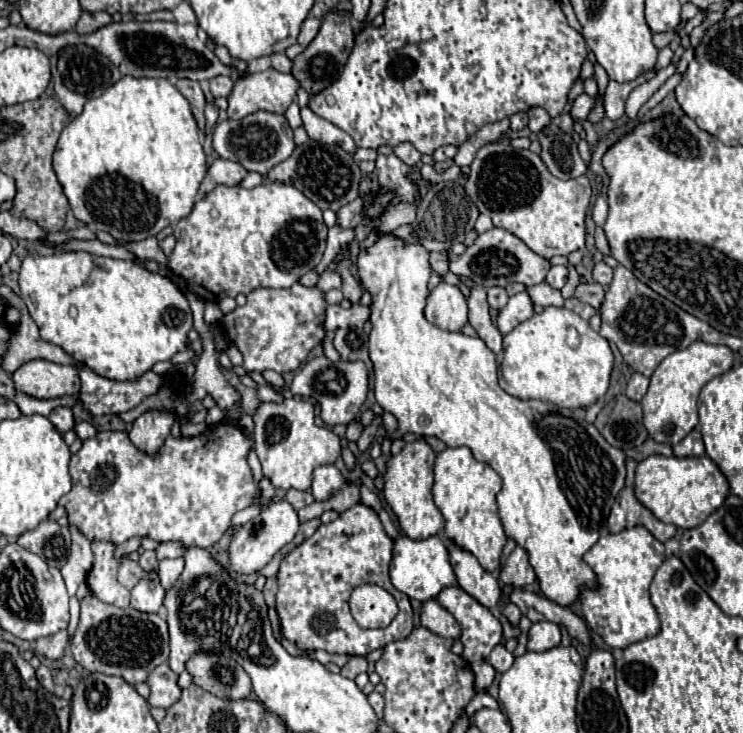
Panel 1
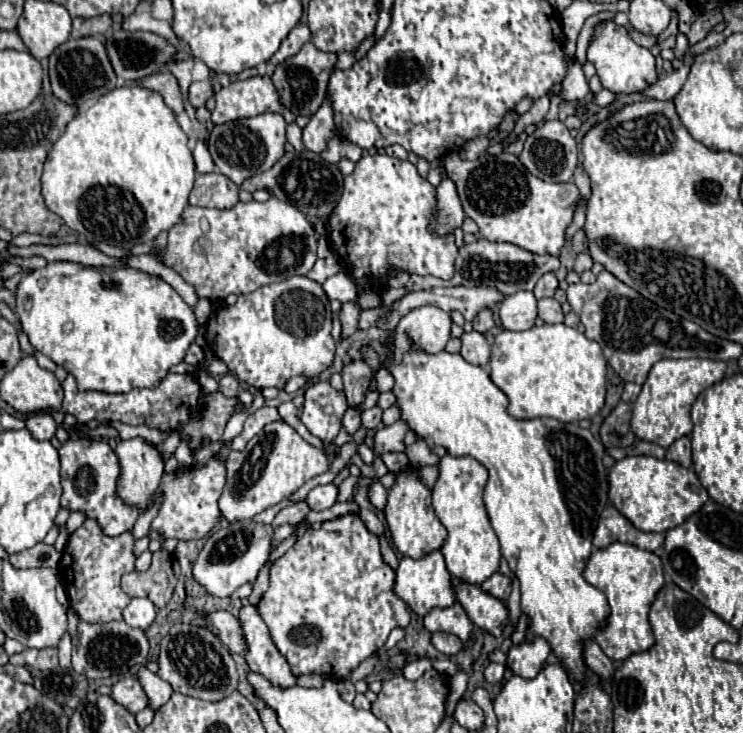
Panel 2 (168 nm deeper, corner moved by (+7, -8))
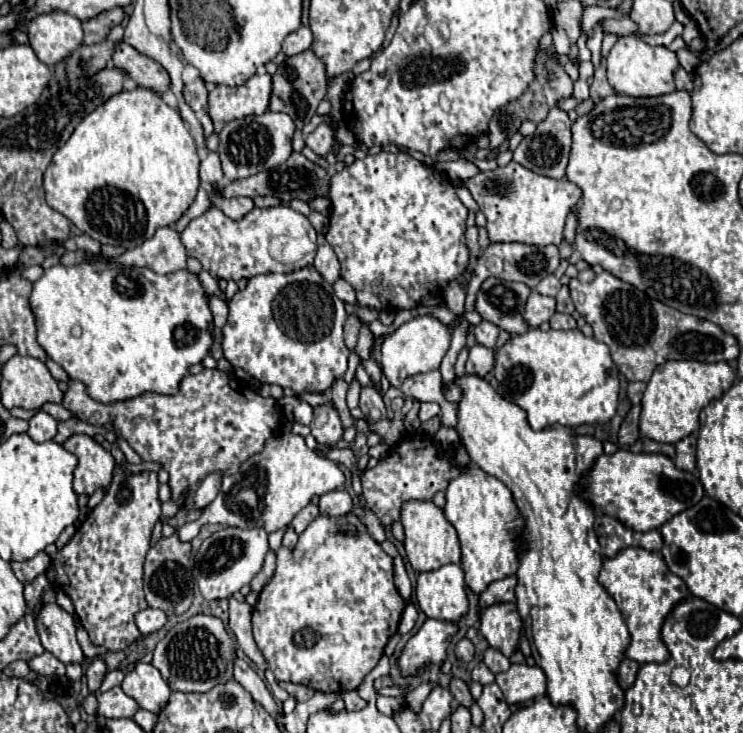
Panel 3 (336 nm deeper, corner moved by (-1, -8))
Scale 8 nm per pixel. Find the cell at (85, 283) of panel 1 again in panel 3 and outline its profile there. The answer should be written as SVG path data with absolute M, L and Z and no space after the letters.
M84 262L84 264L76 264L76 266L52 266L44 272L44 276L34 282L32 288L32 296L30 296L30 306L32 312L36 316L36 326L38 326L38 344L46 350L46 354L60 364L66 374L72 380L78 380L86 386L88 394L92 398L96 398L98 402L122 402L128 398L136 398L140 394L146 392L154 392L154 394L176 394L180 380L188 374L188 368L192 364L198 364L206 358L206 354L212 348L212 312L208 306L208 294L202 286L202 282L198 280L198 274L190 272L190 270L178 270L172 274L156 274L148 268L126 268L126 266L118 266L118 264L108 264L108 262Z

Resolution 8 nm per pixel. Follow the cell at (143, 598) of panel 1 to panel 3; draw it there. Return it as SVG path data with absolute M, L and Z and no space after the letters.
M146 608L146 610L136 614L136 624L138 624L138 630L142 632L142 636L154 634L166 624L166 614L162 610Z

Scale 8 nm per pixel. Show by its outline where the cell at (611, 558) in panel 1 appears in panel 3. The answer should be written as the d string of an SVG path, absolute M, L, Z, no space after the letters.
M640 546L624 548L614 558L604 560L598 580L618 604L624 616L624 622L628 626L632 640L626 650L626 656L630 660L636 660L638 664L666 662L668 648L662 642L660 630L662 630L664 618L672 612L672 608L690 596L684 582L668 570L664 558L658 552L648 552Z

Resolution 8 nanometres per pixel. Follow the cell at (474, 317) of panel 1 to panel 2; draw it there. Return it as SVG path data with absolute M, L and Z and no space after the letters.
M472 330L472 332L464 332L460 340L462 340L460 354L468 362L478 364L478 366L486 366L488 364L488 360L490 360L490 344L488 344L484 334Z

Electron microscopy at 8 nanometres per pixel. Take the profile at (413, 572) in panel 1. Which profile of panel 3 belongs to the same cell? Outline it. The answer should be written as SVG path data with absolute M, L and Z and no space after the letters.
M446 564L432 572L418 574L416 582L416 600L420 610L428 618L438 618L444 622L458 622L468 612L468 598L466 598L466 584L464 584L464 570L458 564Z

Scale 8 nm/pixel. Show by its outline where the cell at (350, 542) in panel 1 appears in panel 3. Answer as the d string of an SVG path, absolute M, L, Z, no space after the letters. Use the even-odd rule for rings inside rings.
M318 516L300 536L294 550L280 548L276 552L276 570L262 588L252 612L252 630L276 682L304 684L322 692L356 690L364 676L378 664L384 646L398 630L400 614L406 602L394 586L392 558L370 538L366 526L354 516L330 518ZM338 526L356 526L358 536L338 534Z

